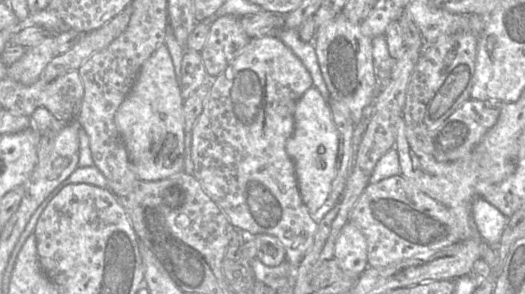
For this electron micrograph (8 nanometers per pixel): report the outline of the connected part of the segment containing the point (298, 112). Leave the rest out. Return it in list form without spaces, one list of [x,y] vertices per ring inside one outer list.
[[[315,87],[309,88],[296,103],[294,131],[287,139],[285,147],[294,164],[301,198],[309,213],[319,218],[328,207],[331,183],[336,171],[339,139],[331,110]]]

